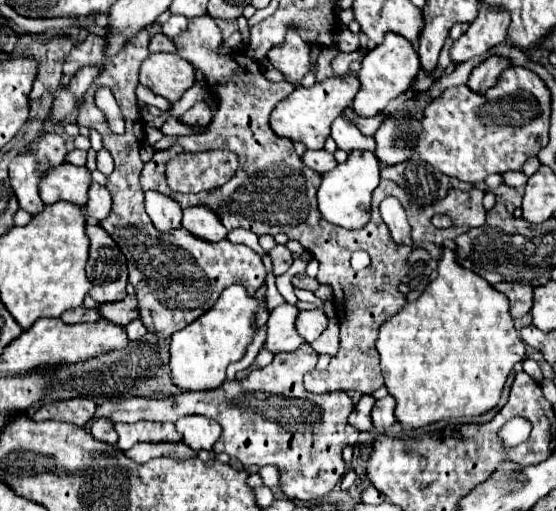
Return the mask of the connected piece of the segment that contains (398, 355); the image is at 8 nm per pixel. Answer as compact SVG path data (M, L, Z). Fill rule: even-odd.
M442 250L438 276L424 288L420 298L416 302L408 302L404 310L380 328L376 350L380 354L386 388L396 400L396 420L404 430L418 430L446 418L480 416L492 410L502 396L510 370L526 358L526 344L514 330L512 316L508 312L508 298L472 270L462 268L452 250Z

